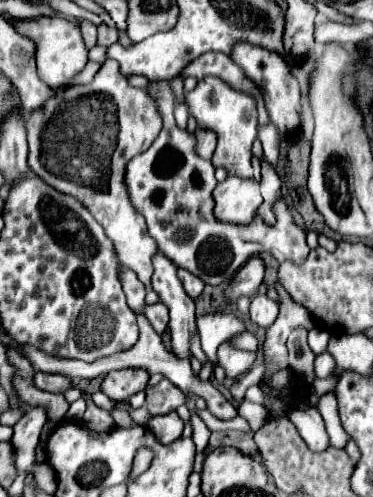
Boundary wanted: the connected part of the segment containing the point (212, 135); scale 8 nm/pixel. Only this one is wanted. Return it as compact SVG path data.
M196 130L196 152L198 152L198 156L210 160L214 148L216 148L216 132Z

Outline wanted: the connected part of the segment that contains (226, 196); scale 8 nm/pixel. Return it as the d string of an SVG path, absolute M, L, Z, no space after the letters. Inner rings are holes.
M228 176L214 190L214 214L222 222L248 224L256 218L262 204L258 180L242 180Z

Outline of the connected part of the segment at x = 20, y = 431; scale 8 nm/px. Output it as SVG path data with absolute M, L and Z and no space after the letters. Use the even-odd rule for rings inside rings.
M30 408L14 426L10 444L14 448L14 466L18 472L30 474L36 466L36 446L44 422L48 420L44 408Z

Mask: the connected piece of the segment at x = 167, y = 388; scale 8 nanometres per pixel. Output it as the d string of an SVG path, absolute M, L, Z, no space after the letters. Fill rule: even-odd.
M162 380L156 386L146 388L146 408L152 416L168 414L186 402L186 394L180 392L170 380Z

